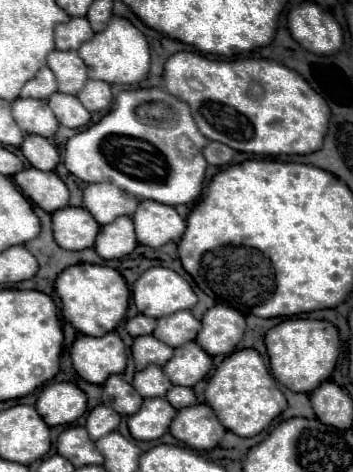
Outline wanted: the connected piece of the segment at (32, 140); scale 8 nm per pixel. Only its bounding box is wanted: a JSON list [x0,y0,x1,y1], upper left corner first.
[20,135,60,171]

